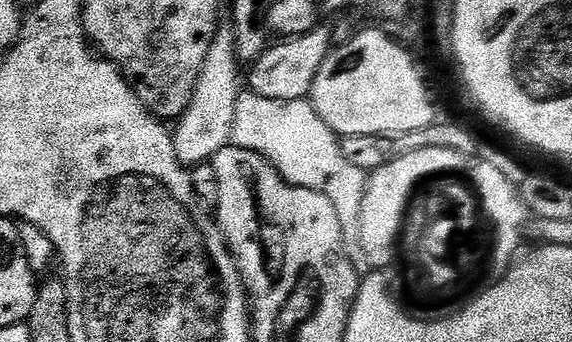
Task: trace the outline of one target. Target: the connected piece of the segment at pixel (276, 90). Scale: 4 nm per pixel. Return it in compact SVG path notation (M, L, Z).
M325 25L316 26L294 39L282 39L275 47L267 46L265 51L249 64L249 90L272 101L296 101L307 98L314 88L316 73L320 73L320 65L324 65L335 46L336 38L334 39L333 33Z

